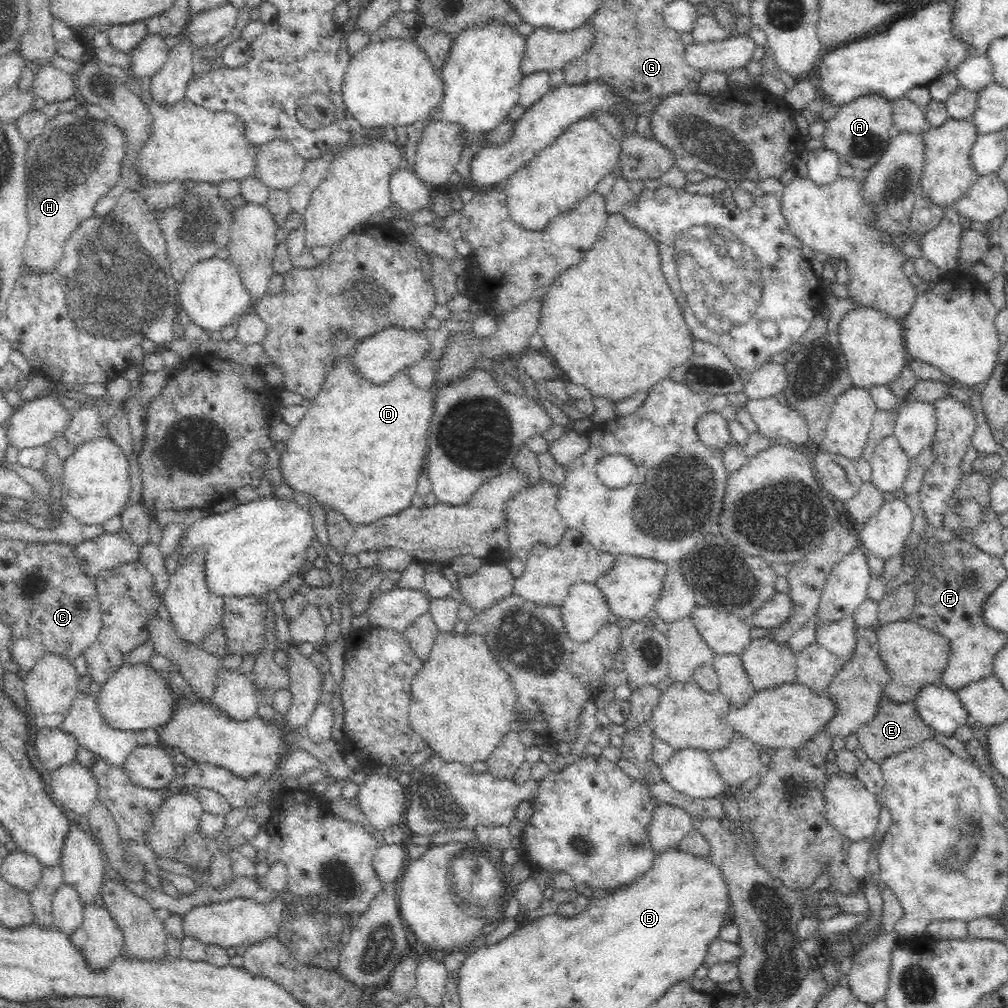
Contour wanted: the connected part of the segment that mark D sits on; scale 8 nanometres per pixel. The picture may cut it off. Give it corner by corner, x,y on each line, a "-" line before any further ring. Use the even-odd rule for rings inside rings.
338,364
335,366
326,380
322,382
322,388
320,392
311,400
307,411
304,413
302,420
293,427
293,431
285,442
285,448
280,458
280,470
285,482
292,489
300,491
307,496
314,495
318,500
320,506
324,509
324,512
328,510
335,510
335,512
342,512
342,515
353,525
360,526
360,524
372,524
376,520
381,520
386,516
393,516
399,514
403,509
408,508
411,505
412,498
417,494
417,479
418,476
424,471
426,465
426,459
428,454
428,428
430,428
430,422
432,422
432,416
434,416
434,400
436,399
436,391
432,389
432,386
418,387
418,384
414,383
414,380
410,379
410,376
406,375
406,372
397,372
390,380
378,384
372,383
372,381
362,377
362,373
354,371
354,367
350,364

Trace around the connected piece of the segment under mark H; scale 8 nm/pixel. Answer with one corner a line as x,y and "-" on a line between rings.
79,109
66,113
59,112
57,116
54,116
52,120
48,120
44,130
35,136
29,143
26,152
26,213
28,213
28,224
30,225
29,232
25,243
23,244
23,261
29,270
36,273
49,273
59,262
62,260
62,255
64,252
64,244
66,239
70,236
71,232
87,218
94,215
94,206
102,196
115,185
117,181
121,181
121,163
126,152
125,137
121,134
121,130
116,128
116,125
107,122
100,122
94,120
94,116
89,116
88,113
82,109

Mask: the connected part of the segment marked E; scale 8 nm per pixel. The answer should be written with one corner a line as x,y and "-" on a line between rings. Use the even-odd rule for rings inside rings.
883,693
875,715
866,721
858,730
857,736
863,750
877,764
894,753
902,752
907,748
920,744
923,740
932,739
935,731
926,725
918,713
915,701
896,703

